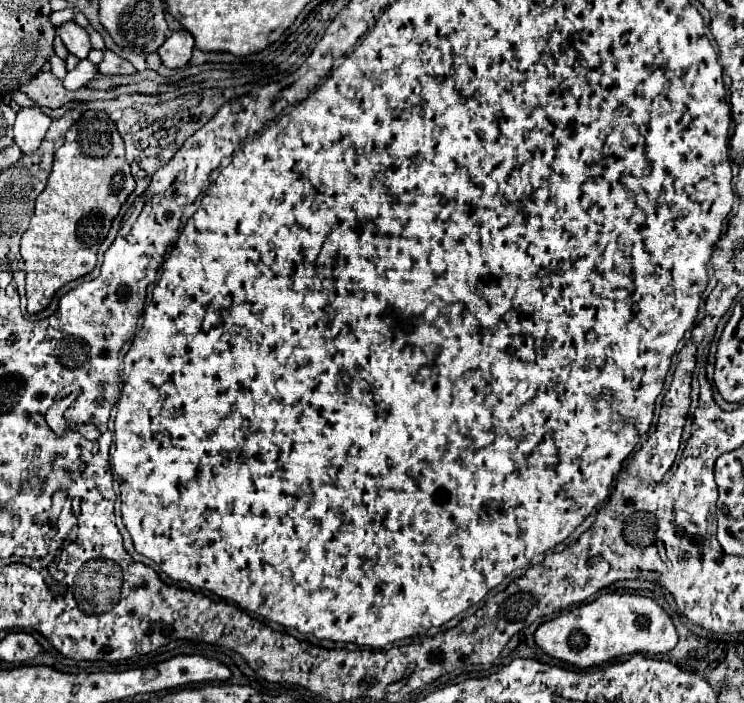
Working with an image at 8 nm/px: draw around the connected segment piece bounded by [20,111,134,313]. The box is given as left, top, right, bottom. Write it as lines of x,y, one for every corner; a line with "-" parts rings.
92,111
92,119
86,119
86,127
80,131
80,123
74,123
68,133
64,145
56,151
52,161
52,171
44,191
36,197
36,211
28,225
28,231
22,235
20,253
24,259
26,271
26,299
28,299
28,313
40,313
54,293
64,287
66,283
90,273
96,265
96,253
106,239
114,217
118,215
120,207
134,191
134,177
130,175
130,165
124,159
124,145
104,111

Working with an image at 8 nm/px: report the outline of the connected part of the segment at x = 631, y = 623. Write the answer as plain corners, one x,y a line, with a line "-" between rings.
600,595
596,601
574,607
556,619
544,621
534,633
536,645
556,661
578,669
600,667
632,653
668,653
678,643
678,633
666,611
640,595

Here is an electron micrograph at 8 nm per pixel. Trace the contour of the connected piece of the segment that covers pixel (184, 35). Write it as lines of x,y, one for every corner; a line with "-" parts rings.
174,31
166,37
158,55
166,67
184,67
190,61
194,49
194,39
188,31

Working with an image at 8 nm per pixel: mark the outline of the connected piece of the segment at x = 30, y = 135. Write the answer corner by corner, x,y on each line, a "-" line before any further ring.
22,107
16,115
14,123
14,141
24,153
32,153
38,149
44,139
52,119
42,113
40,107

